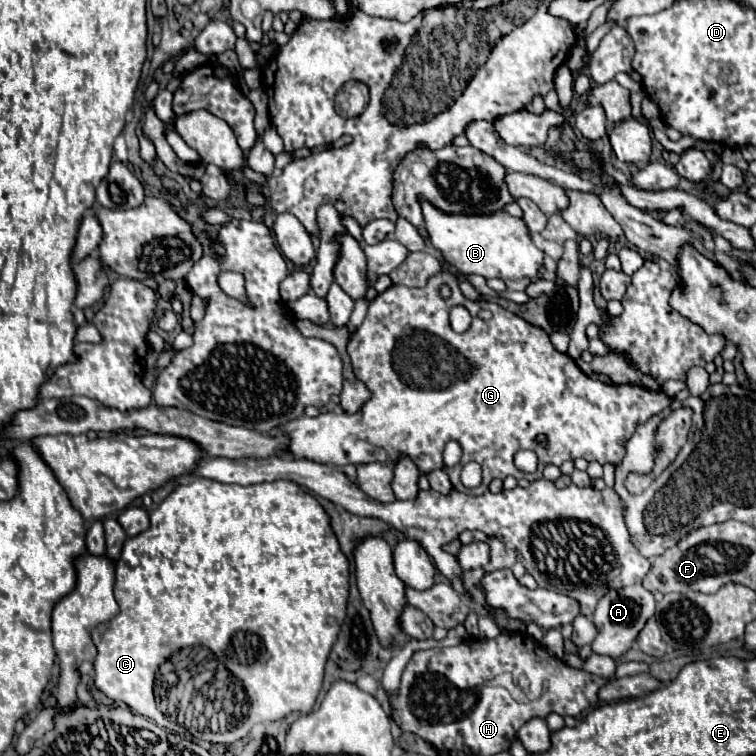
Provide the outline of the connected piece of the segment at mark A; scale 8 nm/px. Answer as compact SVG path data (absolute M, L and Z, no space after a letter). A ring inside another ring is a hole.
M642 585L610 589L598 601L596 611L594 611L594 625L598 629L598 637L592 643L592 651L618 659L622 653L626 653L630 649L638 631L646 625L646 621L652 615L654 615L654 595L648 589L644 589Z

